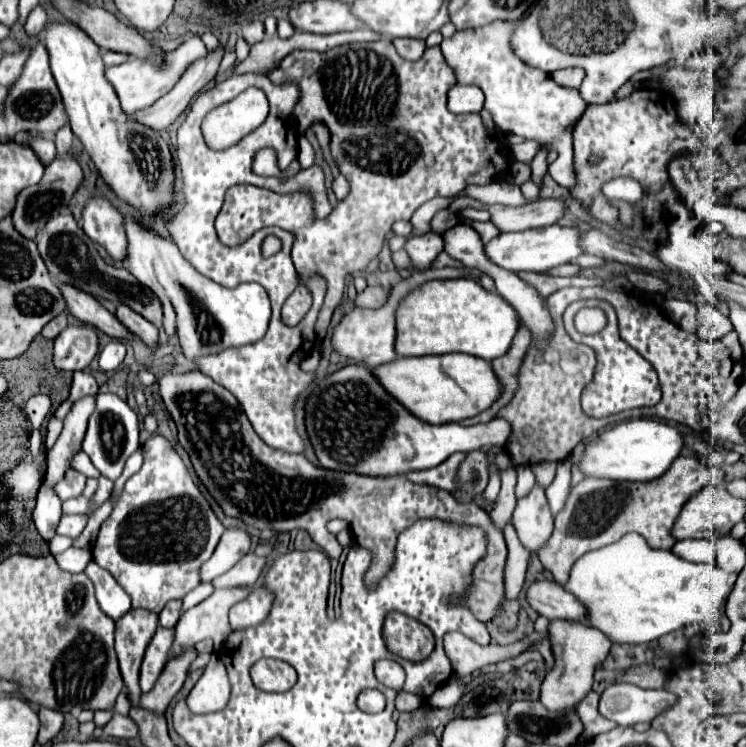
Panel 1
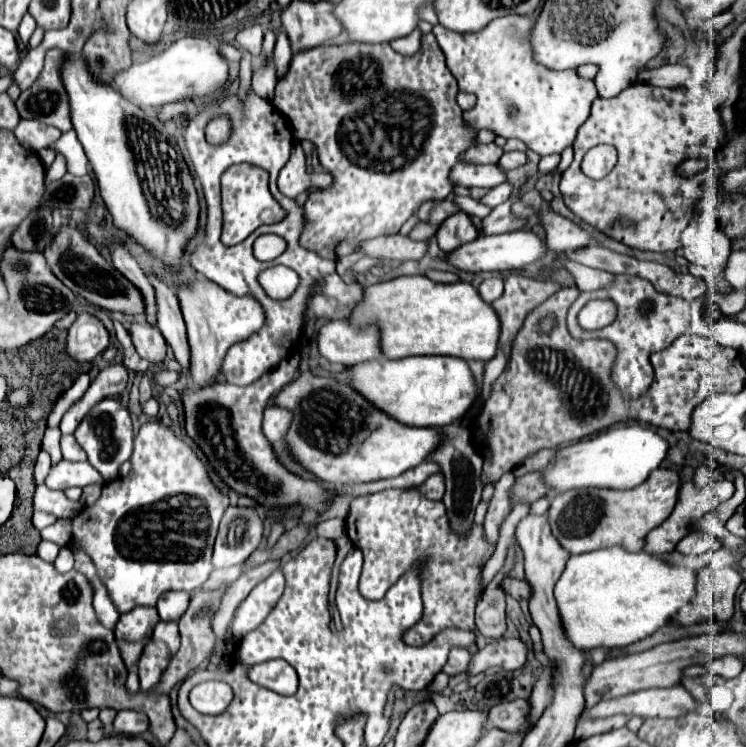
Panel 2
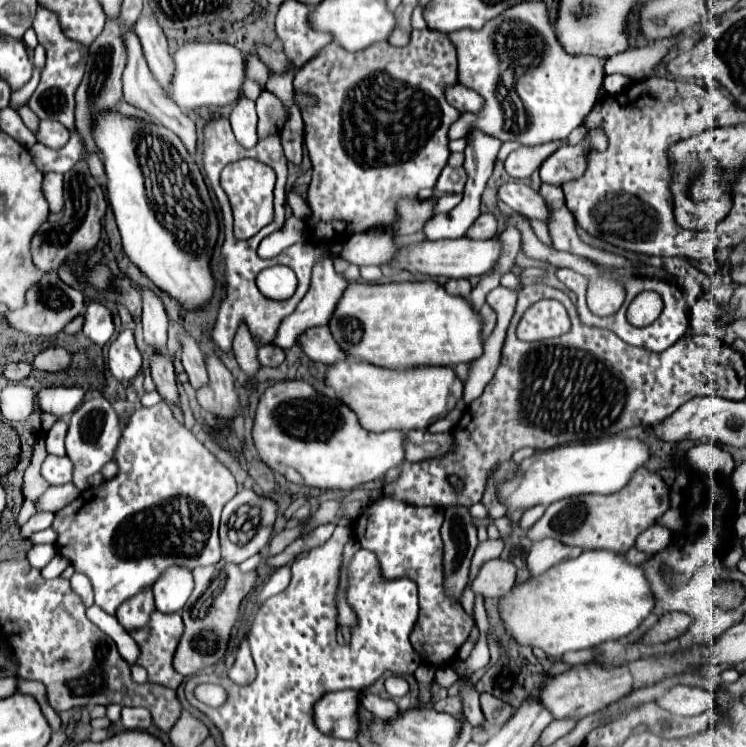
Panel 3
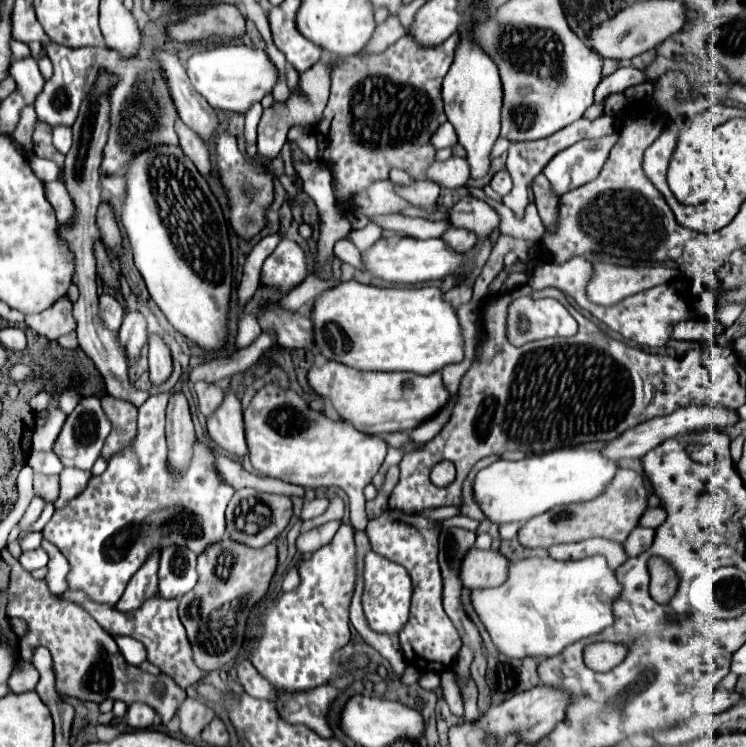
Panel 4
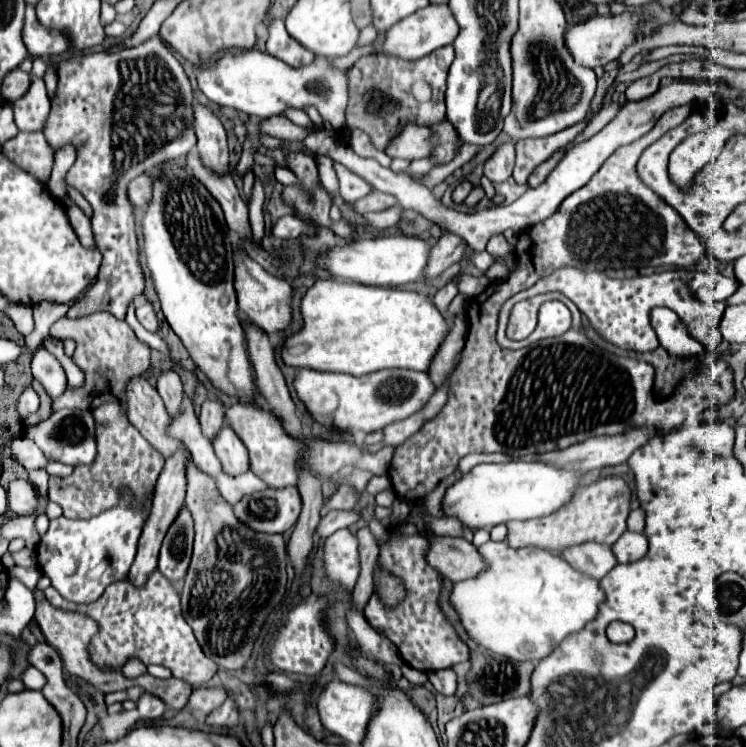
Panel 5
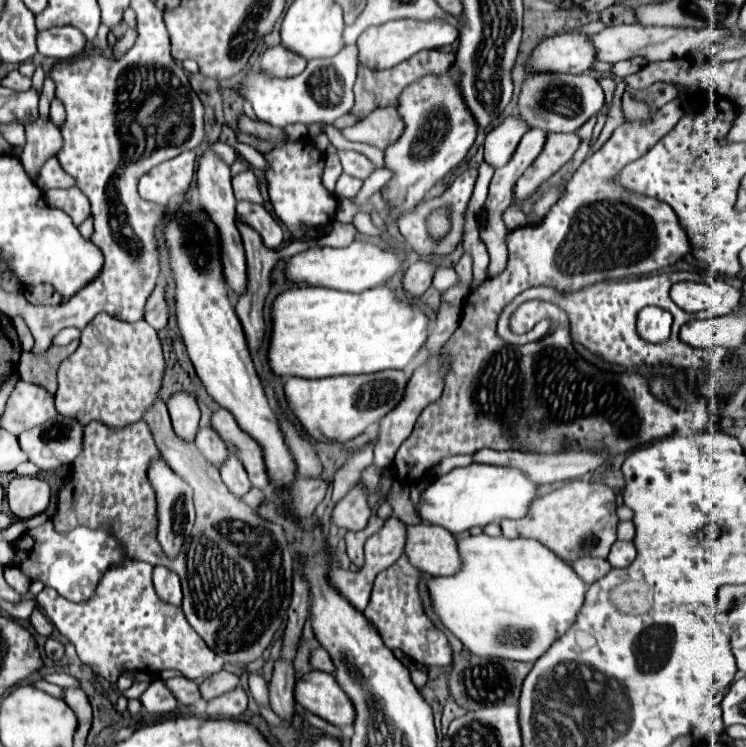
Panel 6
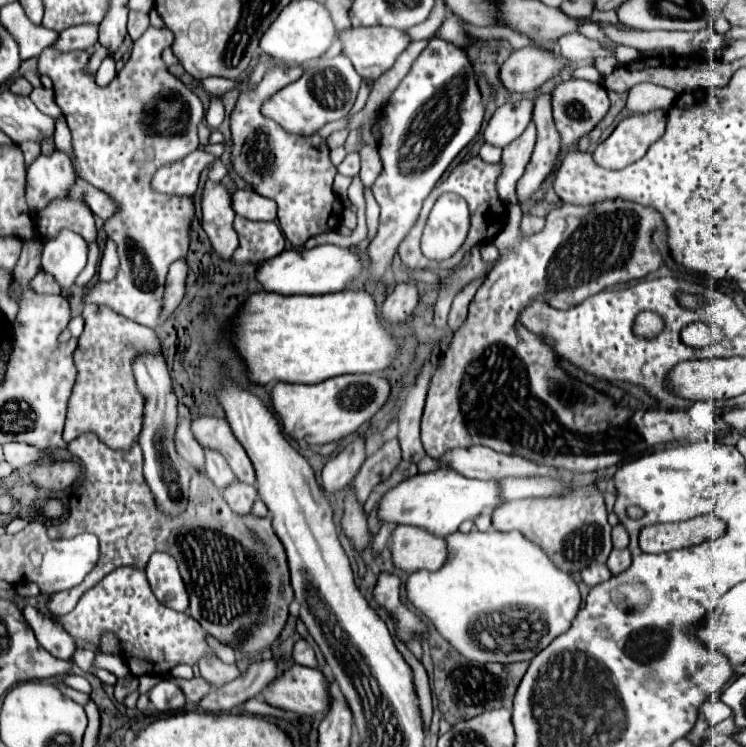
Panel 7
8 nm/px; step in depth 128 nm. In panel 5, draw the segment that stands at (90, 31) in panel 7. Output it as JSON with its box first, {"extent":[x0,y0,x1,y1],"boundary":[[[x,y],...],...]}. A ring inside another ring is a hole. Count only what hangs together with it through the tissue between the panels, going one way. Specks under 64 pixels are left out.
{"extent":[22,4,70,56],"boundary":[[[26,4],[26,18],[24,18],[24,28],[22,28],[22,38],[32,56],[52,56],[52,54],[62,54],[64,50],[70,48],[70,42],[66,40],[64,34],[56,30],[48,30],[40,26],[36,20],[32,4]]]}

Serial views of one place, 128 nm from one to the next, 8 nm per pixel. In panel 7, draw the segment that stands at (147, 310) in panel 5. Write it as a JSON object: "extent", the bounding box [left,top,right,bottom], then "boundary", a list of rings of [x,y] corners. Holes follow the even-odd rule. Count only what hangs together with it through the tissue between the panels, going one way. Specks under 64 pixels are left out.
{"extent":[160,260,188,322],"boundary":[[[176,260],[176,262],[170,266],[170,272],[168,272],[168,276],[166,276],[164,308],[162,308],[162,312],[160,312],[160,320],[162,320],[162,322],[174,312],[174,308],[180,304],[180,300],[182,300],[182,296],[184,296],[186,272],[188,272],[188,266],[186,266],[184,260]]]}

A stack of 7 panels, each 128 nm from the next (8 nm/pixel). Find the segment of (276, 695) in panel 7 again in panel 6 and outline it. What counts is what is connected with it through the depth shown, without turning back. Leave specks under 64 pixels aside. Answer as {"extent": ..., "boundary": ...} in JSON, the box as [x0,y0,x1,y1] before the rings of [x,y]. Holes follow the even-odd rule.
{"extent":[296,672,356,728],"boundary":[[[310,672],[296,682],[296,702],[312,714],[324,718],[338,728],[350,728],[356,718],[356,710],[348,694],[340,688],[336,678],[326,672]]]}

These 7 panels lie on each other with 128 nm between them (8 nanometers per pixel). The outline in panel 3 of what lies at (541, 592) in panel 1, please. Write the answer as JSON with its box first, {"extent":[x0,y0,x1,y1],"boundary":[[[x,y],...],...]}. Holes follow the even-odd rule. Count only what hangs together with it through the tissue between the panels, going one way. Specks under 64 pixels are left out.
{"extent":[472,558,516,598],"boundary":[[[496,558],[480,568],[476,580],[472,582],[472,590],[484,594],[486,598],[500,598],[508,594],[514,584],[516,584],[516,566],[502,558]]]}

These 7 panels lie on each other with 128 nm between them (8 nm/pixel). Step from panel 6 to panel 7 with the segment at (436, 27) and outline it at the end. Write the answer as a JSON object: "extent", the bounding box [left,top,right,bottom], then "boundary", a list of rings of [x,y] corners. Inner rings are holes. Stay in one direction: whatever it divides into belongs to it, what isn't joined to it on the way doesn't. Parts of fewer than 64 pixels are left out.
{"extent":[340,28,412,80],"boundary":[[[348,28],[340,34],[344,54],[354,64],[356,72],[368,80],[378,80],[380,74],[390,70],[396,58],[412,44],[412,38],[398,28]]]}

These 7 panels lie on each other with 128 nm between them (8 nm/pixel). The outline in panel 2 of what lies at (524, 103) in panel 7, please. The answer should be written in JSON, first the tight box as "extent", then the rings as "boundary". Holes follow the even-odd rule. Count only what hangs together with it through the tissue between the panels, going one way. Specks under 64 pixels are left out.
{"extent":[522,190,596,252],"boundary":[[[536,190],[526,192],[522,196],[522,200],[532,204],[532,206],[536,206],[536,208],[540,208],[540,212],[542,212],[542,226],[546,230],[546,242],[548,242],[548,246],[552,250],[558,250],[558,252],[580,250],[580,248],[588,248],[588,246],[596,244],[594,238],[584,228],[580,228],[572,220],[552,212],[548,208],[548,202],[544,202]]]}

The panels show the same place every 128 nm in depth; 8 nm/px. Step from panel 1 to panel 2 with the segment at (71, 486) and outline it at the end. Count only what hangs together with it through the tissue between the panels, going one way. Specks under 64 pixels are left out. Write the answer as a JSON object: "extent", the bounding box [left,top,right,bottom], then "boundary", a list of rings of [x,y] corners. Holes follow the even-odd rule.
{"extent":[46,460,102,490],"boundary":[[[62,460],[60,464],[52,466],[46,478],[46,486],[52,490],[66,490],[70,486],[84,488],[94,482],[102,482],[102,476],[88,462],[68,462],[68,460]]]}

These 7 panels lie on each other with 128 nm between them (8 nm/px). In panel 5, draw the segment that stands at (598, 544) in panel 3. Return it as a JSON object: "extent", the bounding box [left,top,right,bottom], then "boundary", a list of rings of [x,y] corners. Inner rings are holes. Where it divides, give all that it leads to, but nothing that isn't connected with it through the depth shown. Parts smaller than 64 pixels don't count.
{"extent":[506,476,632,552],"boundary":[[[618,476],[600,478],[590,486],[582,486],[570,504],[562,506],[558,512],[550,516],[526,520],[526,522],[508,522],[506,540],[512,548],[536,546],[550,552],[562,552],[564,548],[590,542],[590,540],[612,546],[626,532],[626,520],[630,514],[630,498],[632,498],[632,492],[624,478],[618,478]]]}

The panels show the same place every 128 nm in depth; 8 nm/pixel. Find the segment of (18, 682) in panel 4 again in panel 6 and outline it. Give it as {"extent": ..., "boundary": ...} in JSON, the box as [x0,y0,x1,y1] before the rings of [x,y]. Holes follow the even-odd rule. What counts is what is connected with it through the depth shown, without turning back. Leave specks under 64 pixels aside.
{"extent":[44,674,78,688],"boundary":[[[46,674],[44,680],[48,680],[48,682],[60,686],[60,688],[66,688],[66,686],[78,686],[78,682],[76,682],[72,676],[68,676],[68,674]]]}

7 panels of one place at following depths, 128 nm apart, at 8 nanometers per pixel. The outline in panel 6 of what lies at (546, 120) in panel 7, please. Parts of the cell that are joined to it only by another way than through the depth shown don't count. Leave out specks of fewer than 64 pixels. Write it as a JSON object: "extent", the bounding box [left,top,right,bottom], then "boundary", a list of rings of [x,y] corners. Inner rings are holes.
{"extent":[502,134,582,230],"boundary":[[[548,134],[544,152],[534,160],[534,164],[516,182],[516,196],[526,198],[538,190],[552,174],[556,174],[578,150],[582,138],[572,134]],[[508,208],[508,210],[504,212],[502,220],[504,220],[504,224],[506,224],[508,230],[514,230],[514,228],[520,228],[520,226],[528,224],[526,214],[524,214],[522,210],[518,210],[518,208]]]}

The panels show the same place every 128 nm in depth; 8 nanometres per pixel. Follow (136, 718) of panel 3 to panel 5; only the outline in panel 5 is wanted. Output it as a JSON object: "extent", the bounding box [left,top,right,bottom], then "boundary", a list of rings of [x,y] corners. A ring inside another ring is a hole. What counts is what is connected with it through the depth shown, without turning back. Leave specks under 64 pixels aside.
{"extent":[136,694,166,720],"boundary":[[[142,694],[136,702],[138,706],[138,712],[140,712],[140,718],[142,720],[154,720],[154,718],[160,718],[164,712],[166,712],[166,706],[160,698],[152,696],[152,694]]]}

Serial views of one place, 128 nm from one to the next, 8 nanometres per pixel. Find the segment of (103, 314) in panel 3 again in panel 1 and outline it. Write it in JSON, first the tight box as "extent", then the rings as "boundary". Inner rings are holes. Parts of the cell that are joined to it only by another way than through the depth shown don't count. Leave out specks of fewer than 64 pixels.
{"extent":[54,326,98,370],"boundary":[[[68,326],[54,340],[54,366],[58,370],[84,370],[98,352],[96,332],[88,326]]]}

